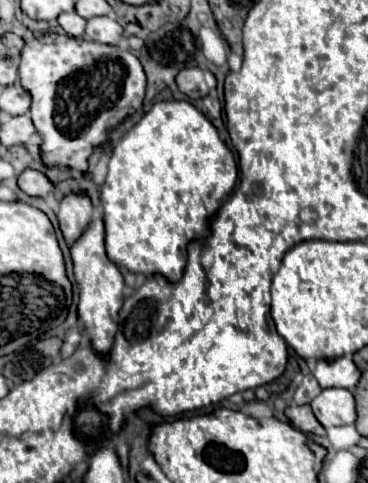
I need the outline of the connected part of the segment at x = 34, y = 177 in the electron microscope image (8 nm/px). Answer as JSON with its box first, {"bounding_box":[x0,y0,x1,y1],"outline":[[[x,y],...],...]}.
{"bounding_box":[17,170,53,198],"outline":[[[25,170],[21,172],[19,180],[17,180],[17,186],[29,194],[29,196],[39,196],[39,198],[47,198],[49,192],[53,190],[51,182],[45,178],[45,174],[37,172],[37,170]]]}

